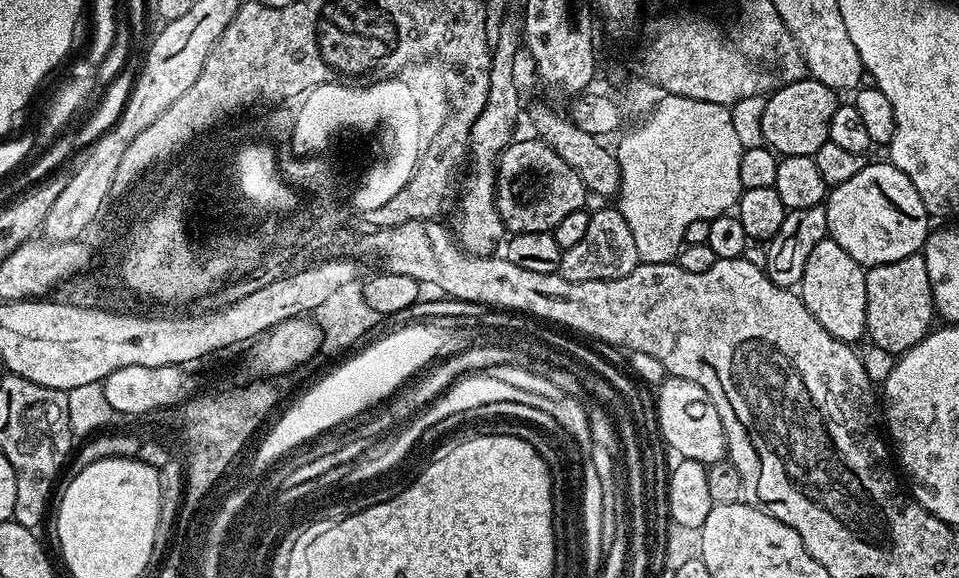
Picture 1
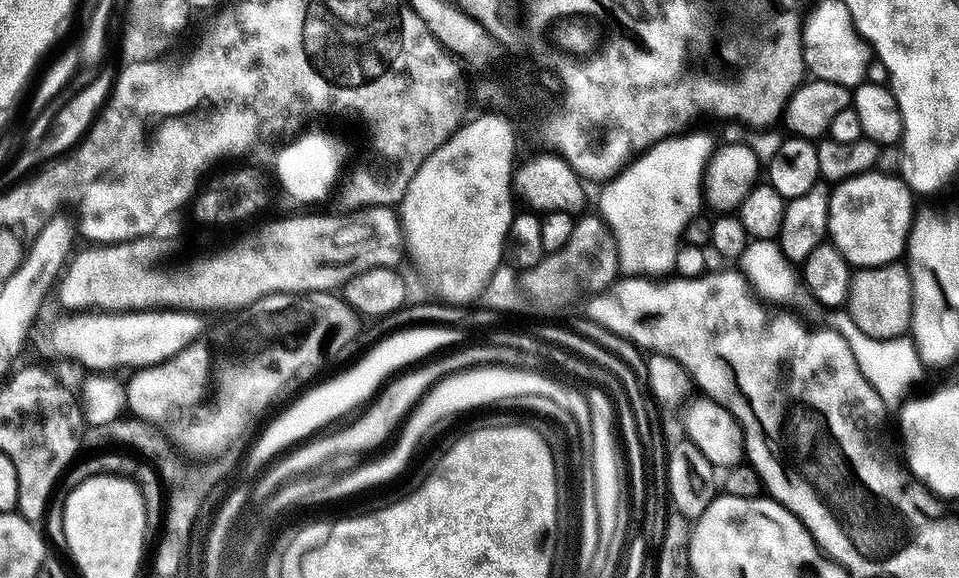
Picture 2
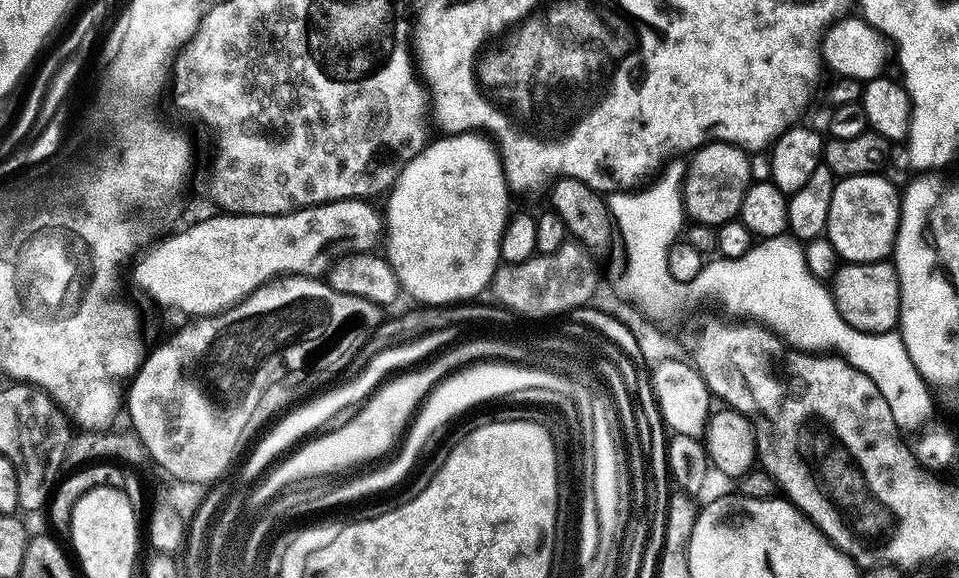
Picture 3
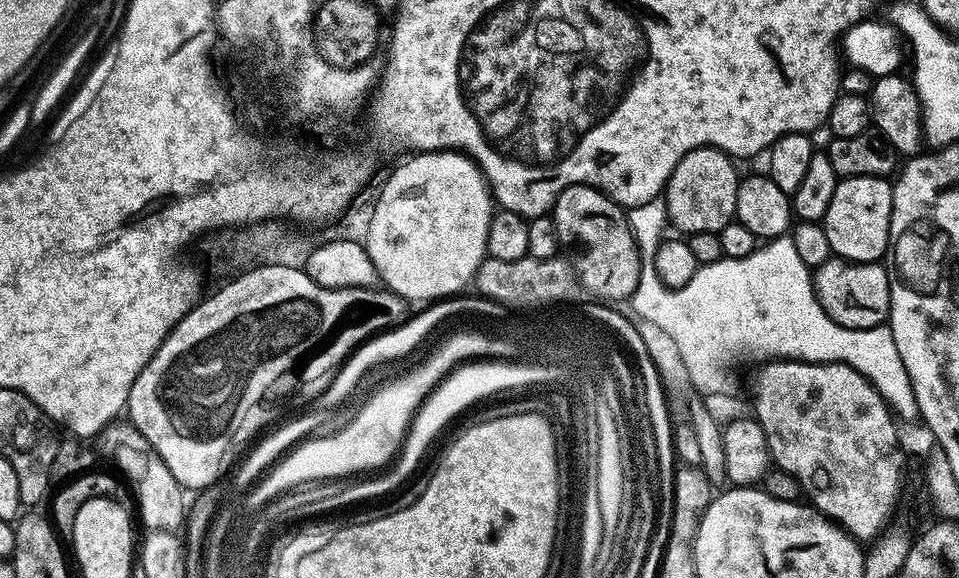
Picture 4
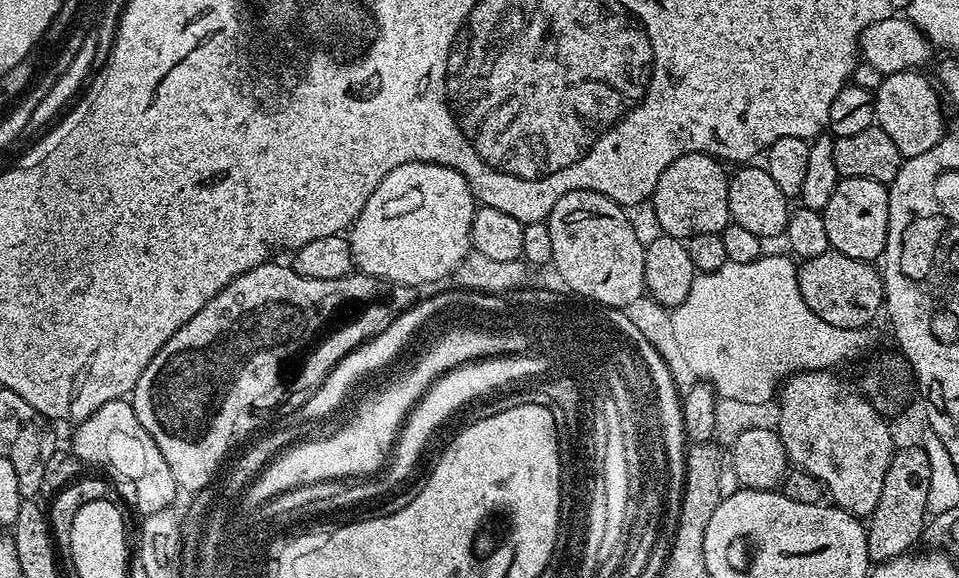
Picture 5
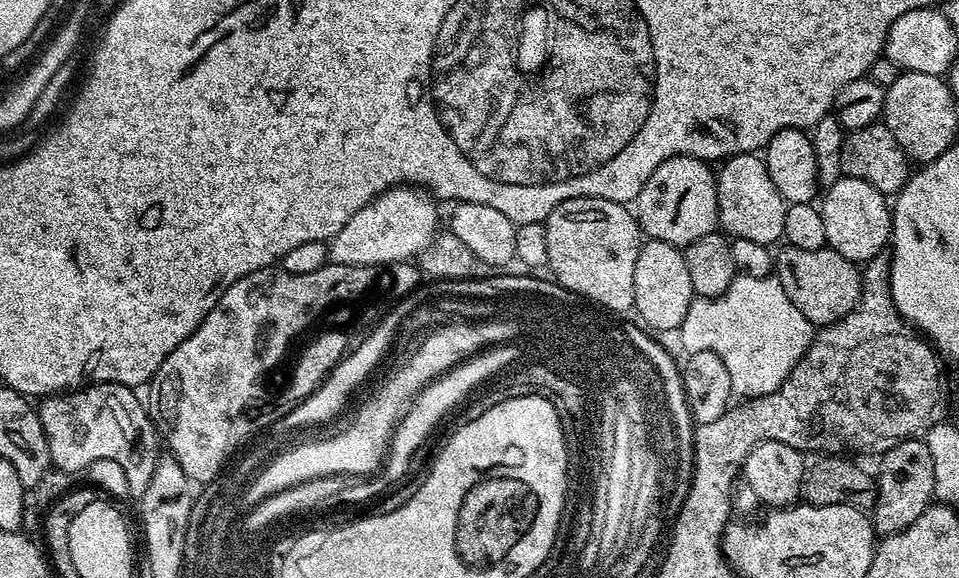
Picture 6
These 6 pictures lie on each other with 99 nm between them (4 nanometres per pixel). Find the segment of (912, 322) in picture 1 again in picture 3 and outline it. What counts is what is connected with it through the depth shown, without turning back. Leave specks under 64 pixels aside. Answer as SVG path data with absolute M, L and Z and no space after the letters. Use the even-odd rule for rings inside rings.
M888 260L865 264L841 263L830 291L838 312L856 330L891 332L900 323L900 283L895 263Z

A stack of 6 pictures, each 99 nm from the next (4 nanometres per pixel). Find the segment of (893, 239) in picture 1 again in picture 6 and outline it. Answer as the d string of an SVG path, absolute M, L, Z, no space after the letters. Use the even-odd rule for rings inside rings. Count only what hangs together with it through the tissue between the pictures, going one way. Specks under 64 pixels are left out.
M841 175L834 186L823 193L824 204L819 205L822 223L826 226L827 247L842 258L853 262L867 262L881 255L889 247L892 234L892 209L885 193L874 190L862 178Z

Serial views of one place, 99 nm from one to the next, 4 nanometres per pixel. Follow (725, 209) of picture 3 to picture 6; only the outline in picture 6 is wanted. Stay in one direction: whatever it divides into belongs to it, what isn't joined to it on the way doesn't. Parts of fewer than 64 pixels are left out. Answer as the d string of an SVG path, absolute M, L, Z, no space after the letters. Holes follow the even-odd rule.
M675 156L662 162L662 166L646 178L634 201L634 215L641 233L648 240L666 242L683 249L717 227L716 172L708 168L711 167L705 161L693 156Z

